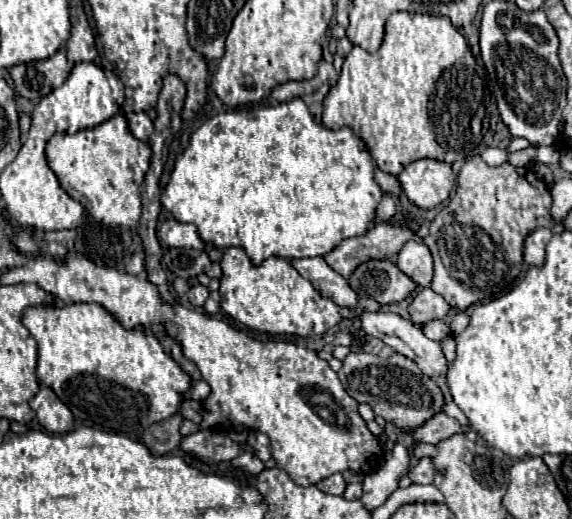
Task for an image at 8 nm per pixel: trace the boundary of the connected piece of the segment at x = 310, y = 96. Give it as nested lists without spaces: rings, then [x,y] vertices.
[[[320,61],[318,73],[308,81],[286,81],[276,85],[270,93],[274,101],[290,101],[294,97],[302,97],[306,103],[312,103],[312,117],[316,123],[322,121],[322,101],[330,87],[336,83],[338,75],[334,67],[326,61]]]

